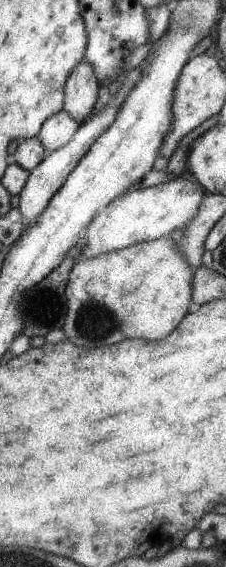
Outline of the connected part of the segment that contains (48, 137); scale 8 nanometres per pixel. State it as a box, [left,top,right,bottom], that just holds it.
[36,110,78,154]

